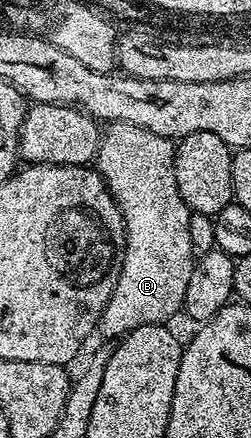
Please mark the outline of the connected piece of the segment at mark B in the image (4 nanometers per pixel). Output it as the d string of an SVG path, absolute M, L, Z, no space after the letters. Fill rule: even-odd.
M127 121L108 124L99 142L97 168L110 187L115 202L119 204L127 228L123 270L97 329L100 334L103 332L104 338L122 339L142 325L170 322L170 317L183 309L185 287L189 287L189 275L197 260L189 243L189 219L192 212L177 191L175 151L172 142L166 137L158 137L156 133L130 125Z

